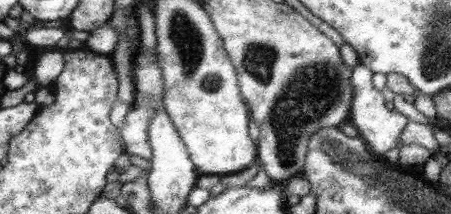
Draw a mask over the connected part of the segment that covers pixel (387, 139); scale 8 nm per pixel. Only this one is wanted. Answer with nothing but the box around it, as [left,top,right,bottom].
[349,64,405,155]

